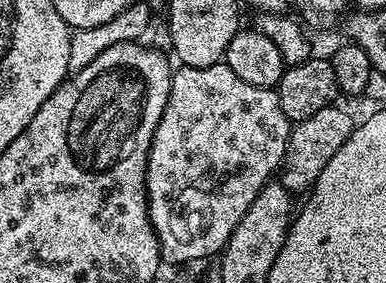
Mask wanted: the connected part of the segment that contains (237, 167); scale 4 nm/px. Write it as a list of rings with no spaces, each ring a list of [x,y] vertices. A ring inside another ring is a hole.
[[[222,61],[209,67],[180,65],[173,70],[170,97],[162,121],[158,121],[158,129],[154,129],[144,178],[148,191],[148,220],[156,230],[160,257],[165,264],[192,263],[195,259],[208,259],[223,252],[230,233],[234,233],[254,197],[258,197],[264,184],[283,164],[292,129],[293,124],[288,122],[286,113],[282,113],[273,88],[241,81]]]

